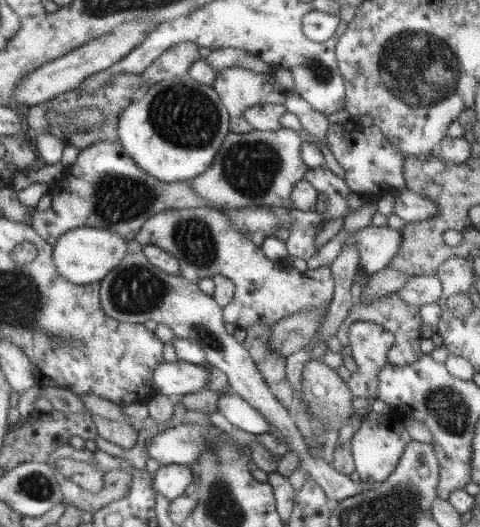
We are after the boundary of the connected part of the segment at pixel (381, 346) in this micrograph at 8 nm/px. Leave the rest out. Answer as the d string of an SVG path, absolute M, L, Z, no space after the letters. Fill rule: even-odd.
M359 321L349 327L349 352L358 367L346 382L355 398L376 398L378 394L378 372L389 364L389 349L395 344L391 331L374 322Z

